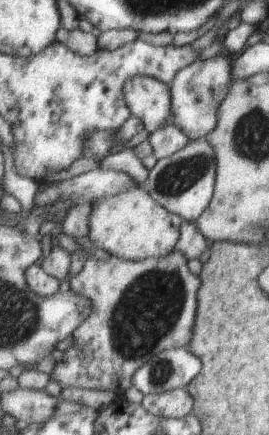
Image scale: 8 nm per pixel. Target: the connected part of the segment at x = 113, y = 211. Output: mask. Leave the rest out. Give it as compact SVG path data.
M132 187L115 195L100 197L93 203L88 224L88 237L95 249L102 249L112 256L127 261L144 261L151 258L162 258L176 248L178 239L183 235L182 218L164 210L156 199L145 189Z

